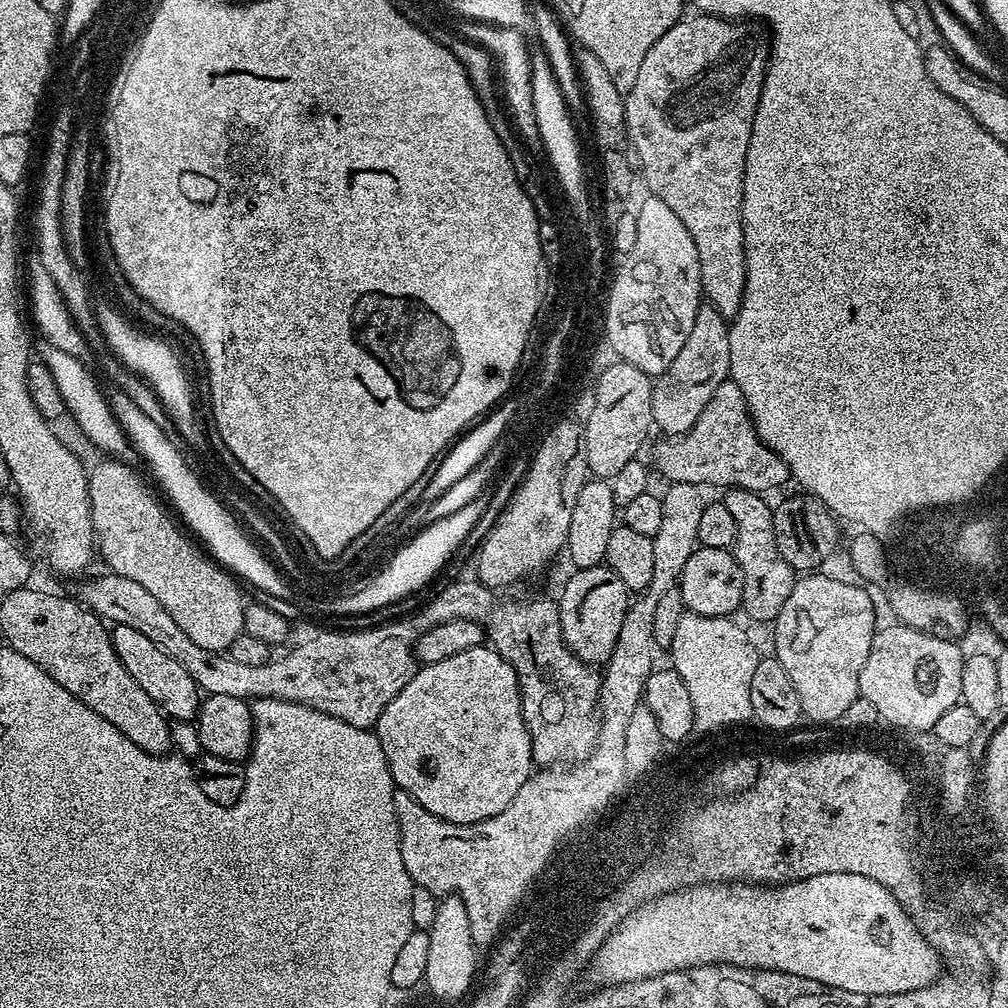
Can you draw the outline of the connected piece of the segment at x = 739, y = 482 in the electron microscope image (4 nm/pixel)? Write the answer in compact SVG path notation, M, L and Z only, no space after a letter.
M731 378L724 380L722 386L718 386L718 390L714 390L710 402L706 402L706 410L702 410L698 422L694 422L694 426L690 426L688 432L683 436L664 438L661 441L656 448L656 468L665 476L665 481L674 484L697 486L713 484L714 487L720 488L719 490L745 488L747 492L769 494L768 492L782 487L790 480L786 462L782 462L782 458L778 454L774 454L774 450L767 448L758 438L756 428L752 425L752 417L748 414L746 398Z

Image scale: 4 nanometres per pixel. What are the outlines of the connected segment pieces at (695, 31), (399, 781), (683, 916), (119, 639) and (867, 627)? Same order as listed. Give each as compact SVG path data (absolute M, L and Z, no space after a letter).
M707 14L693 15L693 20L681 18L650 50L646 50L646 59L642 62L642 67L638 70L638 78L634 81L634 86L624 97L624 122L623 127L628 128L628 136L632 139L632 148L636 151L638 162L638 172L644 175L644 184L647 191L653 196L662 198L674 214L678 214L678 219L682 221L682 226L690 230L690 238L694 238L694 246L698 246L698 262L700 263L700 287L705 301L722 316L726 321L731 322L738 314L742 306L744 297L744 287L746 286L746 254L744 253L744 235L742 234L742 198L744 197L744 167L746 166L746 150L750 146L750 134L754 130L754 114L758 110L758 98L762 94L764 85L764 72L768 68L768 58L770 55L769 45L766 43L766 36L755 28L757 25L752 22L737 22L726 20L722 16L709 16Z
M490 646L462 650L454 658L423 665L382 710L374 731L386 754L392 783L446 822L477 824L502 814L534 772L532 739L522 714L516 671Z
M820 870L816 877L806 877L785 882L773 887L770 892L752 892L739 883L725 883L717 886L715 883L705 883L697 887L684 888L678 892L666 893L651 903L647 903L619 924L616 930L606 938L603 949L597 951L594 957L594 965L600 971L601 981L605 985L630 984L640 977L660 975L663 972L678 972L681 968L701 968L704 964L731 964L733 968L745 970L775 970L784 972L788 976L801 976L810 978L819 984L825 984L831 988L850 990L854 994L862 994L869 998L878 995L902 994L912 992L919 988L930 987L941 975L941 953L937 952L915 920L905 911L905 907L898 899L897 893L885 884L874 882L874 878L866 878L862 874L826 873Z
M115 625L111 629L112 645L130 678L150 694L150 698L159 706L161 712L169 721L195 721L196 713L200 710L202 693L200 687L186 674L186 670L180 663L174 662L170 654L166 654L158 644L150 642L146 634L138 634L138 630L130 630L130 626Z
M824 574L801 575L774 621L776 660L782 662L782 670L790 674L798 690L801 713L816 726L843 721L850 702L860 695L862 666L878 631L876 608L867 587L820 575Z

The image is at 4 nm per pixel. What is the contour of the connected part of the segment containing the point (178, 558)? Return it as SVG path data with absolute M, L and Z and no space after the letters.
M110 459L103 463L104 472L93 471L88 485L99 559L101 556L111 571L122 578L130 578L130 582L138 582L138 586L154 594L154 598L166 606L166 614L182 626L190 642L207 652L227 653L234 638L244 632L246 600L240 597L241 585L185 535L167 507L156 505L157 493L144 485L133 465Z

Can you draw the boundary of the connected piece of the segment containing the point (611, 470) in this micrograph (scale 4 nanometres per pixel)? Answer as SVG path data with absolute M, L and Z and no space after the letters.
M615 362L603 369L600 377L596 380L596 392L594 393L595 405L588 421L583 423L583 443L582 453L586 456L588 463L588 471L593 477L599 478L604 481L611 481L614 474L618 474L618 470L622 470L622 466L626 466L626 462L637 459L641 455L640 447L648 440L648 431L653 431L654 425L652 423L652 385L654 383L653 377L646 375L642 370L638 370L634 366L623 362Z

